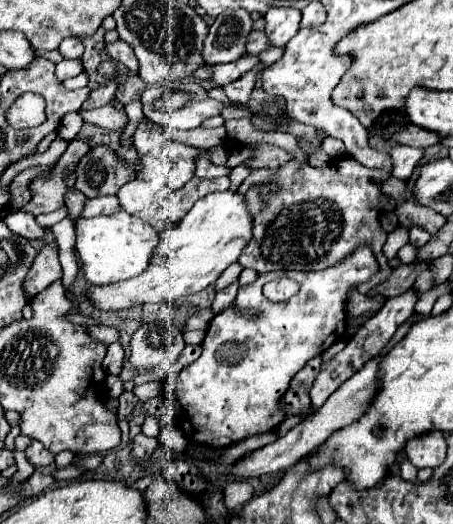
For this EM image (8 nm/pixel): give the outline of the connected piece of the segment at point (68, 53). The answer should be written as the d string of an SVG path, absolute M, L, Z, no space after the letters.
M69 37L69 39L63 39L61 45L59 45L59 51L65 59L81 59L83 51L85 51L85 45L81 43L79 37Z

